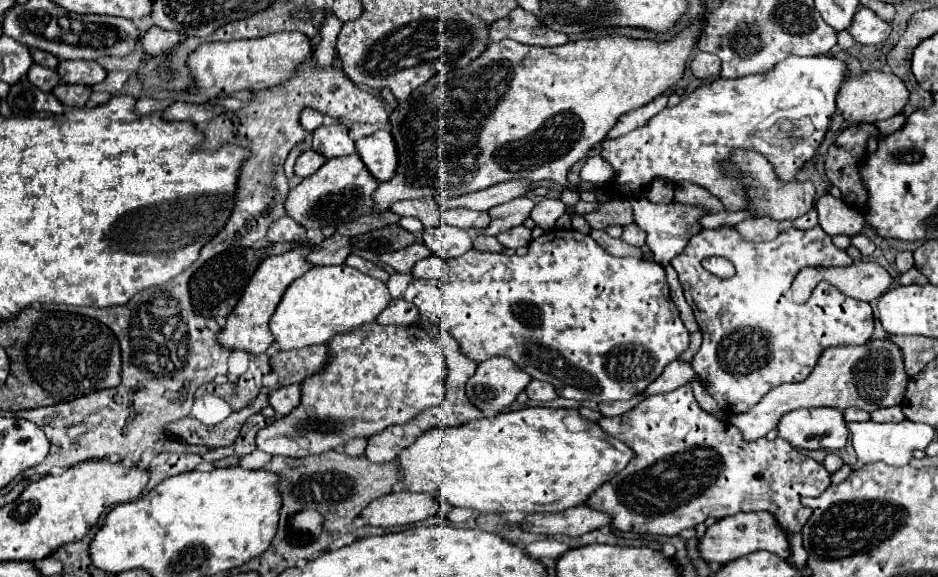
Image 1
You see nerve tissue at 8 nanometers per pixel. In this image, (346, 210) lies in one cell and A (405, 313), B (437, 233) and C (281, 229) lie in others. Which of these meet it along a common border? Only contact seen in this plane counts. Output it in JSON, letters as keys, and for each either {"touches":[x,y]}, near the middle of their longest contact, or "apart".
{"A":"apart","B":"apart","C":{"touches":[296,221]}}

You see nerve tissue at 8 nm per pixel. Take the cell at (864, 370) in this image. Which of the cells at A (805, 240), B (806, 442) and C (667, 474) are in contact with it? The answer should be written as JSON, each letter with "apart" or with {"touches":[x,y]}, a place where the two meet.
{"A":{"touches":[799,380]},"B":{"touches":[807,408]},"C":{"touches":[741,434]}}

